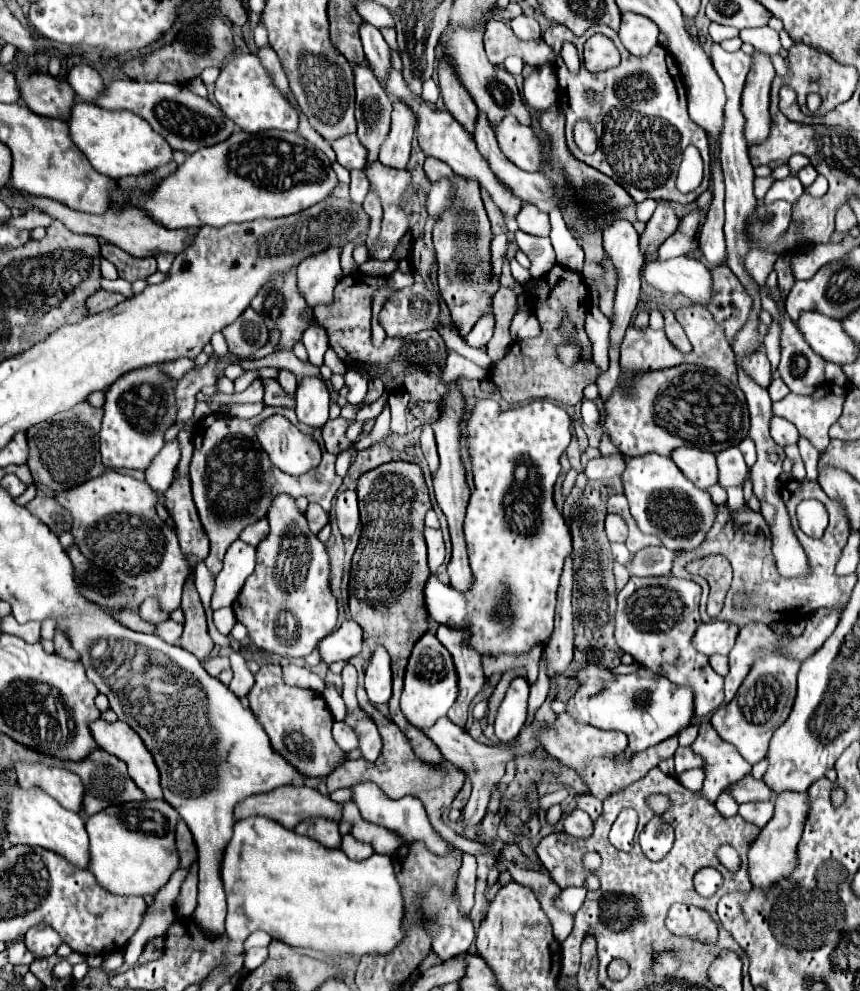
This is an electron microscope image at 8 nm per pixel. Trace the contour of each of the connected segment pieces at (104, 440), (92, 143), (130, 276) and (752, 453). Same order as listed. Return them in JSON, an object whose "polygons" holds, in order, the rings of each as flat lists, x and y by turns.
{"polygons":[[[150,365,122,375,106,389,104,421,100,431,100,453,106,467,114,469,140,469,144,471,152,457,164,447,164,431,176,421,174,383]],[[76,103,68,121,70,137,88,157,90,165,112,179,144,175,172,161,172,147,142,117,130,111,108,111,94,103]],[[104,243,100,247,102,255,112,261,118,269,118,275,126,281,136,281,136,279,146,279,148,275,152,275,156,271,156,259,148,257,148,259,136,259,128,253,124,253,120,247,112,245,112,243]],[[746,437,738,447,740,447,740,451,742,451,742,455,744,455,746,463,752,467,752,465,756,463,756,447,754,447,752,439,750,439,750,437]]]}

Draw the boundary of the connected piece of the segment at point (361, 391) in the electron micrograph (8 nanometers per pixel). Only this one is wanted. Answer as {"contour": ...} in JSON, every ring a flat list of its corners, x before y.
{"contour":[[352,369,346,371,344,379,346,379,346,387,348,387,348,395,346,395,348,403,360,403,366,395,368,381,358,371,352,371]]}

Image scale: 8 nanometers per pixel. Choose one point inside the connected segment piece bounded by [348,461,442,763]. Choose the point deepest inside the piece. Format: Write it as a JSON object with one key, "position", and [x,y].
{"position":[389,569]}

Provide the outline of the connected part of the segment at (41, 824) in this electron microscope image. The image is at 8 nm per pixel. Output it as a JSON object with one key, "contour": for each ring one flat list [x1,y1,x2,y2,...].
{"contour":[[10,787,8,791,8,807,6,807,6,839,12,845,24,843,32,847,44,847,48,851,58,853,72,865,80,869,90,867,90,847,88,847,88,833,82,825,82,817,74,811,68,811,56,803,50,795,46,795,40,789,22,789,22,787]]}

